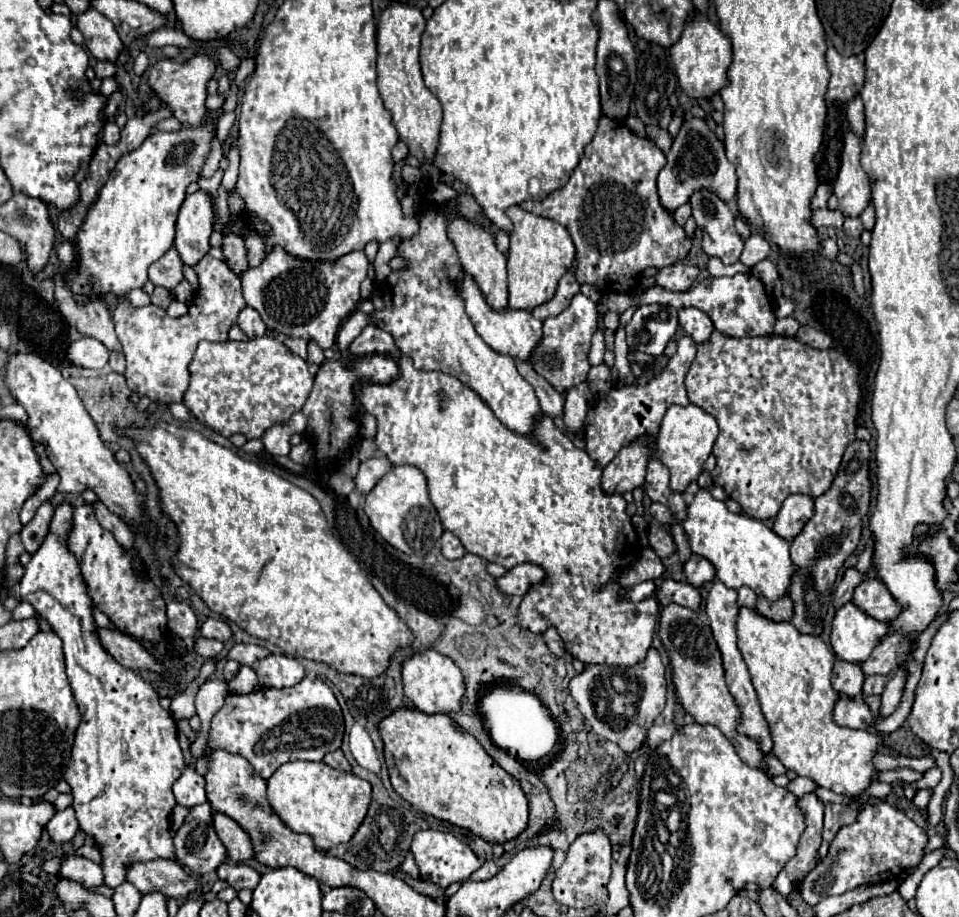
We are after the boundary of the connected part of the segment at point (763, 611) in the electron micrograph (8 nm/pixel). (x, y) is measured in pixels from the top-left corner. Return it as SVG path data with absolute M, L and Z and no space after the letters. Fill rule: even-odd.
M759 597L757 601L757 607L755 611L771 621L791 621L791 615L793 615L793 603L789 597L783 597L775 603L767 601L765 597Z

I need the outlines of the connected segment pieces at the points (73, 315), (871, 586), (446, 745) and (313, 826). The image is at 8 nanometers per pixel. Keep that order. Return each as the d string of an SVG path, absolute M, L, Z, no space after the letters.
M55 275L55 301L59 311L81 335L99 339L111 351L123 351L113 329L113 319L109 305L103 301L89 301L87 305L77 305L73 293L65 287L61 275Z
M865 579L853 593L853 603L877 621L893 621L901 613L901 603L889 595L881 579Z
M397 709L381 721L379 733L385 743L385 761L393 789L417 811L467 829L491 845L507 843L527 829L529 801L521 791L519 781L501 769L481 743L473 735L467 735L449 715L425 715L417 709Z
M289 761L267 779L267 797L273 813L291 831L309 835L319 851L329 851L339 843L347 843L363 823L371 801L371 785L365 779L337 771L323 761Z

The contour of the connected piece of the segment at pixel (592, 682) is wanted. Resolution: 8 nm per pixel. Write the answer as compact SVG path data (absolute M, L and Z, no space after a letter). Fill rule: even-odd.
M651 647L647 659L633 667L617 665L587 665L583 673L569 681L571 697L579 705L581 713L587 713L587 721L593 733L603 741L617 743L627 755L631 755L645 739L651 723L663 711L667 699L665 663L661 653Z

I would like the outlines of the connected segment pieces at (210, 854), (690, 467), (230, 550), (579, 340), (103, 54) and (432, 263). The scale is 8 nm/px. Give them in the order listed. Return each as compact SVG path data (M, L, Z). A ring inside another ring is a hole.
M201 803L189 809L185 823L175 833L175 857L197 875L217 871L225 861L225 847L213 829L213 807Z
M673 405L667 409L667 413L661 421L659 433L657 433L655 457L663 465L667 465L667 469L671 473L671 491L673 493L675 491L683 493L691 481L697 481L699 473L703 471L703 463L711 455L717 435L719 435L719 427L717 427L715 417L711 417L697 405L687 405L687 407Z
M161 423L151 431L129 429L125 435L137 439L137 447L159 485L163 511L179 529L181 547L173 567L211 611L237 623L249 635L271 641L291 657L321 661L339 673L361 677L383 675L393 653L413 643L413 633L405 621L383 601L355 557L335 539L311 493L268 467L241 459L193 429Z
M577 293L571 299L571 305L561 315L549 317L547 321L543 321L543 337L537 349L533 349L529 357L529 365L533 367L537 375L545 377L545 381L557 393L563 393L569 387L575 387L587 379L587 373L591 369L587 361L587 353L591 349L591 337L597 331L597 319L599 317L597 317L595 303L589 297Z
M89 7L89 11L83 11L77 15L77 27L81 29L85 37L85 47L91 51L91 55L99 61L115 61L119 51L123 49L123 43L109 19L101 15L97 9Z
M429 209L429 213L423 213L419 217L419 225L421 225L419 233L413 239L403 241L399 245L399 255L409 261L409 267L403 269L403 271L393 271L387 277L385 293L383 293L385 309L373 311L375 325L389 331L395 337L399 353L413 359L413 365L417 369L421 369L421 371L443 371L443 373L457 377L459 381L463 381L465 385L469 385L473 391L477 391L483 397L483 401L493 409L493 413L499 417L499 421L503 425L507 425L511 431L517 431L517 433L523 433L523 435L531 433L535 417L539 413L543 413L533 387L519 375L511 355L493 351L481 339L481 335L477 335L471 319L465 313L463 299L457 295L457 291L451 285L451 279L457 277L455 269L459 269L461 263L459 263L459 257L457 257L453 243L447 237L447 219L445 219L443 211Z

